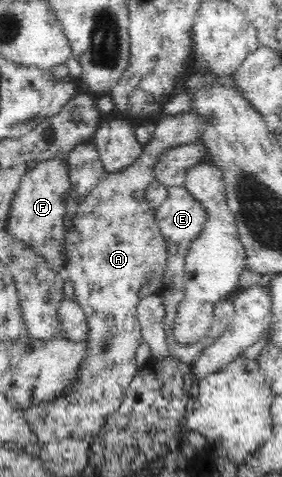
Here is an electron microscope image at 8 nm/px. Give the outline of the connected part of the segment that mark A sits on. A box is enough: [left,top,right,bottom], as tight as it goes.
[24,109,204,444]

